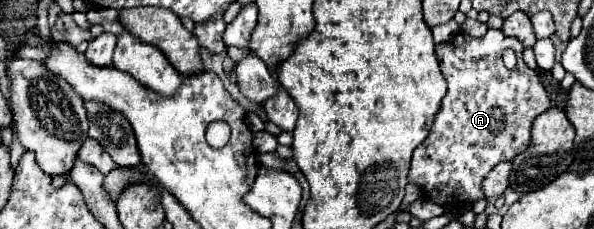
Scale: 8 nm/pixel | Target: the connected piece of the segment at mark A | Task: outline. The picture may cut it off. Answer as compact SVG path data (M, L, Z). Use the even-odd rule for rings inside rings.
M488 30L482 38L472 38L466 32L458 32L450 42L436 46L436 56L448 82L448 94L442 100L442 108L428 138L414 150L410 166L410 182L418 182L424 194L436 204L444 208L458 208L460 204L482 200L482 180L486 172L504 160L514 160L530 146L532 122L550 108L550 98L536 72L524 64L522 52L524 46L518 44L518 40L504 36L502 30ZM508 48L512 48L518 58L514 70L508 70L502 62L502 52Z

